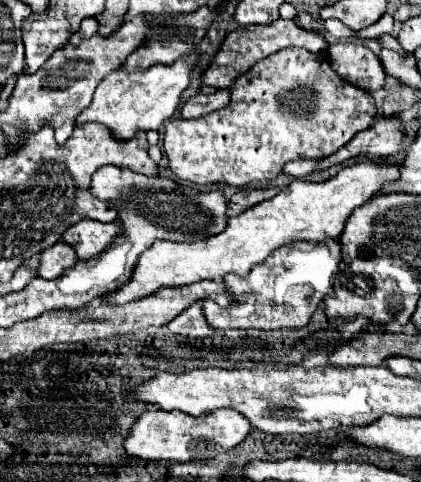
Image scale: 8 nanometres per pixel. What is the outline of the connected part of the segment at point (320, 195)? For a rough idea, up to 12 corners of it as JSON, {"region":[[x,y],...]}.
{"region":[[362,159],[328,181],[294,179],[196,243],[156,241],[130,303],[160,287],[244,277],[274,249],[338,239],[348,215],[396,181]]}

